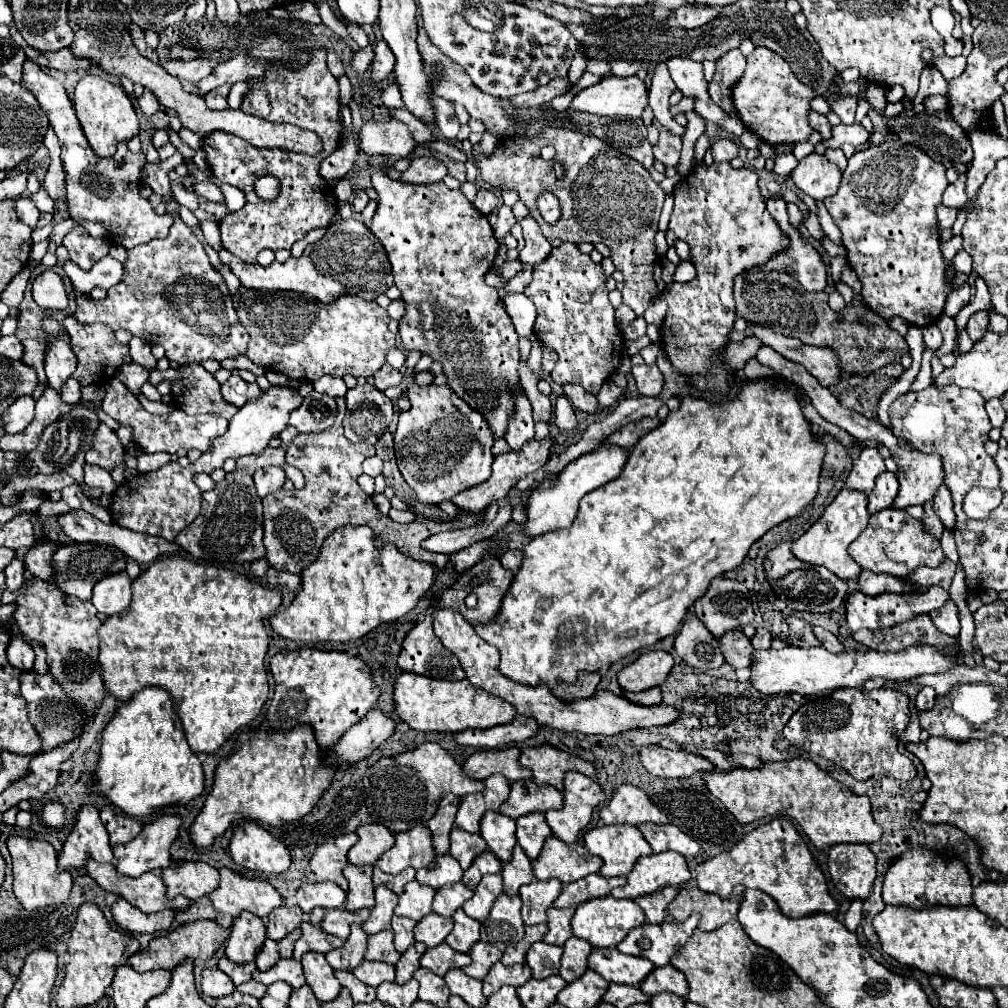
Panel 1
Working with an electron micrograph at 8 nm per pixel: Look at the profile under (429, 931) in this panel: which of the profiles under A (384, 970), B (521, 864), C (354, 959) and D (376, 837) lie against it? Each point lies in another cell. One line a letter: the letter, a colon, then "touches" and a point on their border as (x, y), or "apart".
A: apart
B: apart
C: apart
D: apart

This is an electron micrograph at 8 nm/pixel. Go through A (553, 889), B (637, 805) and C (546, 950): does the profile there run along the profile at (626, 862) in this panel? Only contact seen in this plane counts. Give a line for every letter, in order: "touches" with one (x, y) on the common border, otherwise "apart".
A: apart
B: touches (619, 823)
C: apart

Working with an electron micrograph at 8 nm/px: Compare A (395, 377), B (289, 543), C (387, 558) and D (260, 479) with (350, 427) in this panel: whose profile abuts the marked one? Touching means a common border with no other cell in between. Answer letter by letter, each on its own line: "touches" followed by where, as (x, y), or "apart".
A: touches (378, 389)
B: touches (353, 441)
C: apart
D: apart

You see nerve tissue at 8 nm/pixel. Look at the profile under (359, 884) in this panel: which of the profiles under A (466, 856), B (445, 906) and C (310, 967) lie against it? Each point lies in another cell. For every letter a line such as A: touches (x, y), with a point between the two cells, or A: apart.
A: apart
B: apart
C: apart

